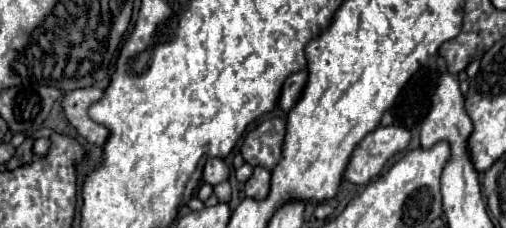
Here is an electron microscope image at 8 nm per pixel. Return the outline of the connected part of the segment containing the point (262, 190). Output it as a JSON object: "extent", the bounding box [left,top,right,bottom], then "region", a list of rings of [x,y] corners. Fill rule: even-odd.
{"extent":[245,165,271,199],"region":[[[261,165],[253,167],[251,179],[245,183],[247,195],[249,197],[257,197],[257,199],[265,197],[269,193],[269,177],[271,177],[271,173],[265,167],[261,167]]]}

